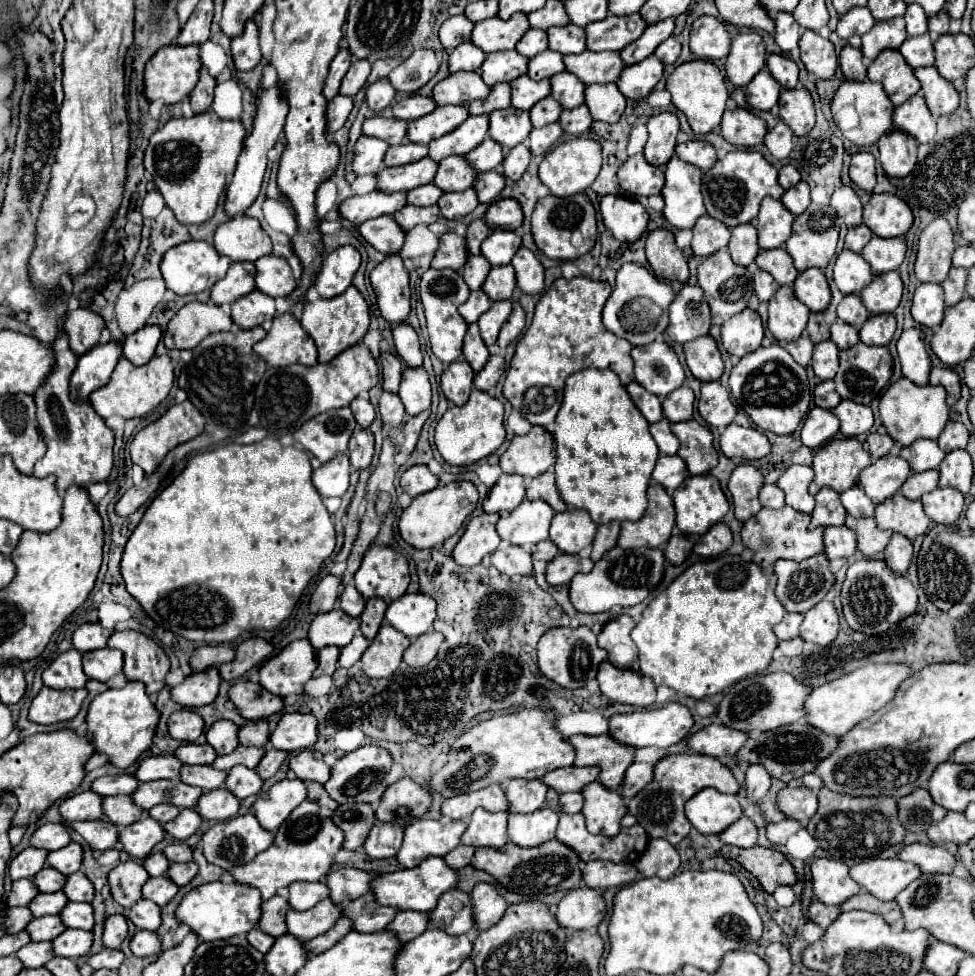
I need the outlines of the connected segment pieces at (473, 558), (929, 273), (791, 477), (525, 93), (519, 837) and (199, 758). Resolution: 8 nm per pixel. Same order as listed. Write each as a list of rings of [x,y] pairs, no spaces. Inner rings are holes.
[[[483,513],[479,517],[473,517],[467,523],[467,529],[459,543],[453,549],[453,559],[461,567],[473,567],[479,565],[485,555],[491,555],[497,551],[501,537],[495,531],[495,523],[501,515],[499,513]]]
[[[947,219],[931,221],[919,235],[915,275],[929,283],[943,283],[951,269],[951,255],[955,251],[953,231]]]
[[[791,465],[777,485],[785,491],[785,503],[797,511],[811,513],[815,507],[815,497],[809,495],[809,483],[813,479],[813,469],[807,465]]]
[[[523,75],[515,81],[511,81],[511,89],[513,89],[511,107],[521,109],[521,111],[529,111],[537,101],[541,101],[549,95],[551,85],[549,85],[549,79],[533,81],[529,75]]]
[[[547,807],[527,815],[511,813],[507,835],[509,835],[509,841],[519,847],[537,847],[555,837],[557,823],[559,823],[559,813]]]
[[[183,743],[181,747],[175,749],[173,753],[181,763],[187,765],[211,765],[217,757],[211,745],[197,745],[197,743]]]

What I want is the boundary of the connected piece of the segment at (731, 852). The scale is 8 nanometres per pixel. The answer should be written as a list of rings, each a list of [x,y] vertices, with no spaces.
[[[723,845],[719,855],[739,861],[767,893],[773,893],[779,885],[795,885],[797,881],[795,869],[787,861],[787,857],[775,849],[759,845],[749,849],[737,849],[731,845]]]

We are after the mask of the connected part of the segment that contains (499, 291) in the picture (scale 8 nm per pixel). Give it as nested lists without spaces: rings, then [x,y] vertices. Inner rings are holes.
[[[511,265],[507,267],[491,267],[483,287],[481,287],[489,299],[501,301],[501,299],[511,299],[515,291],[515,271]]]

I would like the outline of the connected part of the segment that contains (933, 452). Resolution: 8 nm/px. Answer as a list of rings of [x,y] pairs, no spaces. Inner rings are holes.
[[[917,439],[911,447],[905,447],[901,451],[901,457],[911,465],[913,471],[927,471],[927,469],[937,469],[941,465],[945,451],[939,449],[937,441]],[[919,465],[929,465],[929,467],[919,467]]]

